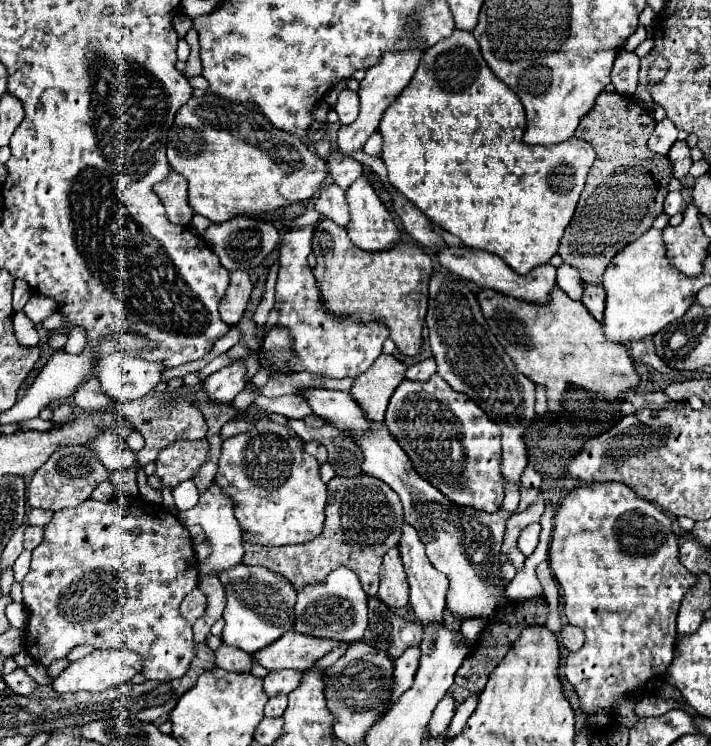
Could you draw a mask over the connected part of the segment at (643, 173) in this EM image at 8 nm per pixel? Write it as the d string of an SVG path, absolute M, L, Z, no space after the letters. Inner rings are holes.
M611 91L597 97L593 111L581 119L575 131L575 137L587 139L595 147L597 157L587 175L575 215L561 239L559 255L579 271L585 283L601 283L613 255L643 235L663 211L673 167L667 157L649 151L647 139L653 129L655 119L647 107L635 97Z

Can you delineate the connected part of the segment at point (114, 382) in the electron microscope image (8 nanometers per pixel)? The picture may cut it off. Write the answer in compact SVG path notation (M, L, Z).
M109 355L99 363L101 391L115 399L117 403L133 401L145 397L161 383L163 365L155 361L145 361L141 357Z

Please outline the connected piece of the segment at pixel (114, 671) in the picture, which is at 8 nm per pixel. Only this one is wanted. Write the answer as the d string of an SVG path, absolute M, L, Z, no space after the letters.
M107 649L107 651L93 651L87 657L73 661L67 665L67 669L53 681L53 689L57 695L65 693L77 693L77 691L105 691L115 685L127 683L133 675L141 671L141 657L127 649Z

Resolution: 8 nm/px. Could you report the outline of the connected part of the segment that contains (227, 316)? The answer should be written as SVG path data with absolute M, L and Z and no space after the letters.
M245 269L231 271L229 277L231 277L229 287L227 287L227 291L219 303L219 313L227 325L237 325L239 319L243 317L245 307L247 307L253 283L251 283L249 273Z

